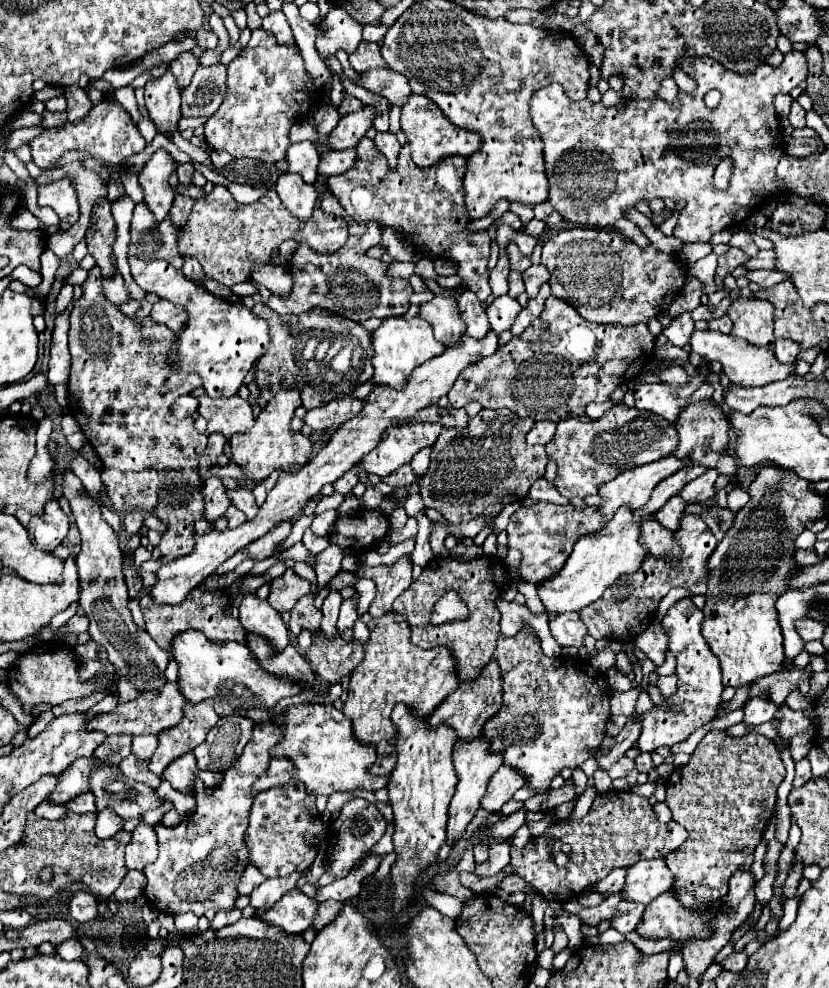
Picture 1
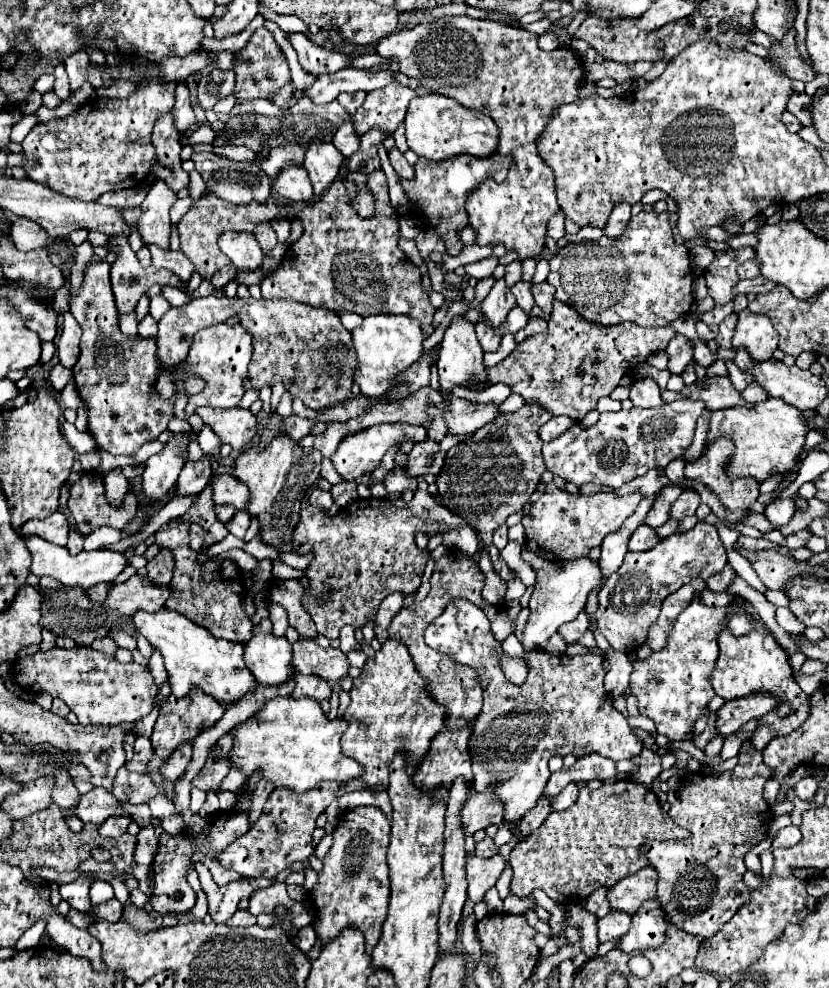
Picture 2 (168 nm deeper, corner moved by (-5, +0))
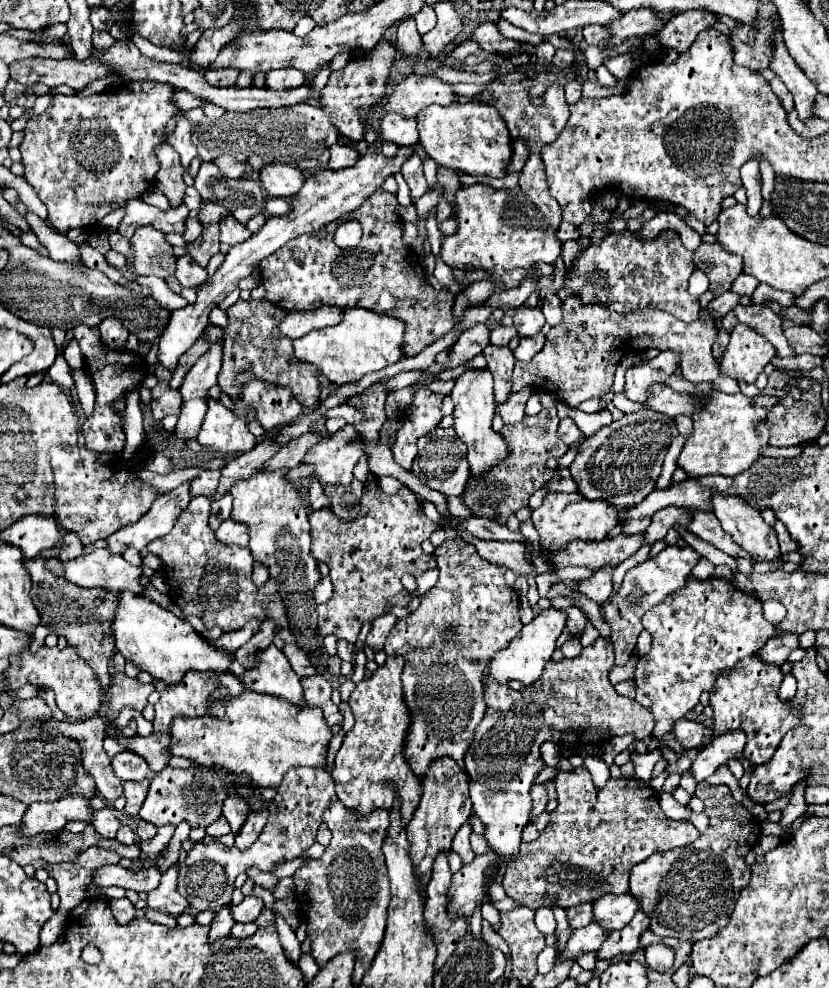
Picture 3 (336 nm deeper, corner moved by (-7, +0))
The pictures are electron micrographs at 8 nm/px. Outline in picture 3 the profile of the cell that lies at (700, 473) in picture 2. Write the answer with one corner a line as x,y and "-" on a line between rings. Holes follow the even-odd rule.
714,495
714,515
720,519
724,531
738,543
754,561
780,561
782,553
778,549
778,537
776,531
762,521
762,515
750,507
744,499
738,497
724,497
724,495

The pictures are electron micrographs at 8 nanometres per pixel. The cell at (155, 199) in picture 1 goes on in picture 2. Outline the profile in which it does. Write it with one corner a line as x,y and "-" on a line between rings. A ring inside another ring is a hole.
156,179
140,205
144,215
138,221
138,231
144,239
144,243
156,243
160,247
168,247
168,237
170,237
170,217
168,211
176,201
176,193
168,189
168,185
160,179

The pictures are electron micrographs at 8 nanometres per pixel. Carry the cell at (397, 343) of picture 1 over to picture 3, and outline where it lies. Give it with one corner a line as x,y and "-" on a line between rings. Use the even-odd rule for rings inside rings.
346,307
344,319
338,325
310,331
304,337
296,339
292,345
296,349
296,359
316,365
332,383
342,385
342,383
358,381
366,373
380,371
386,365
392,365
398,359
402,359
402,349
400,349
402,339
404,339
402,321
358,307

